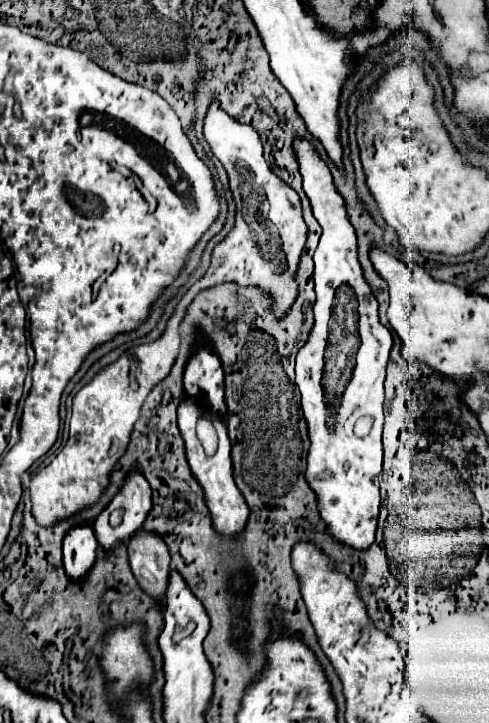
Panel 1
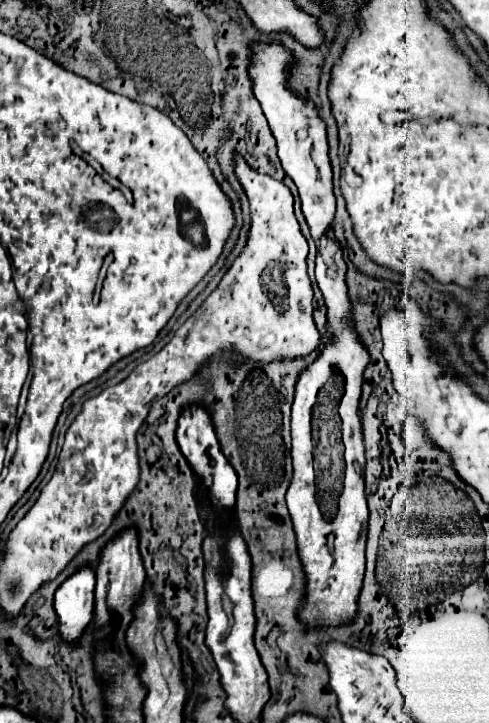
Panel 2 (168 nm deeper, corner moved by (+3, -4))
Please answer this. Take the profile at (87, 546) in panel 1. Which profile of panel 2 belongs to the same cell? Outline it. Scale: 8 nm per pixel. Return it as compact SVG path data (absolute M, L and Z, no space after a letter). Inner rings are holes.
M80 568L56 592L54 610L64 642L76 646L94 616L94 570Z

